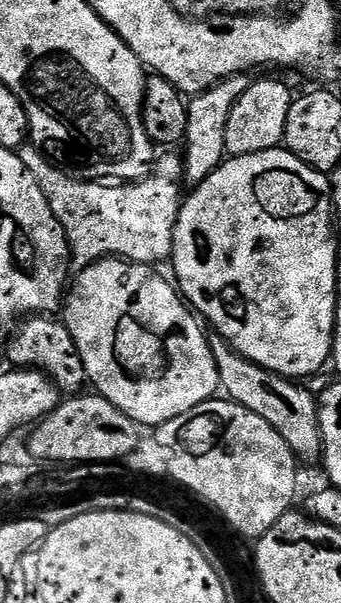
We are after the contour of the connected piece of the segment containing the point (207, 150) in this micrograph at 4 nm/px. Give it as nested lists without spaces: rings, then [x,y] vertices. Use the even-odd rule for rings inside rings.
[[[249,74],[234,75],[230,79],[221,79],[215,87],[210,87],[189,100],[188,129],[184,140],[184,179],[187,184],[204,182],[227,158],[224,133],[228,129],[228,117],[232,113],[232,105],[240,101],[244,89],[248,89],[251,82]]]

